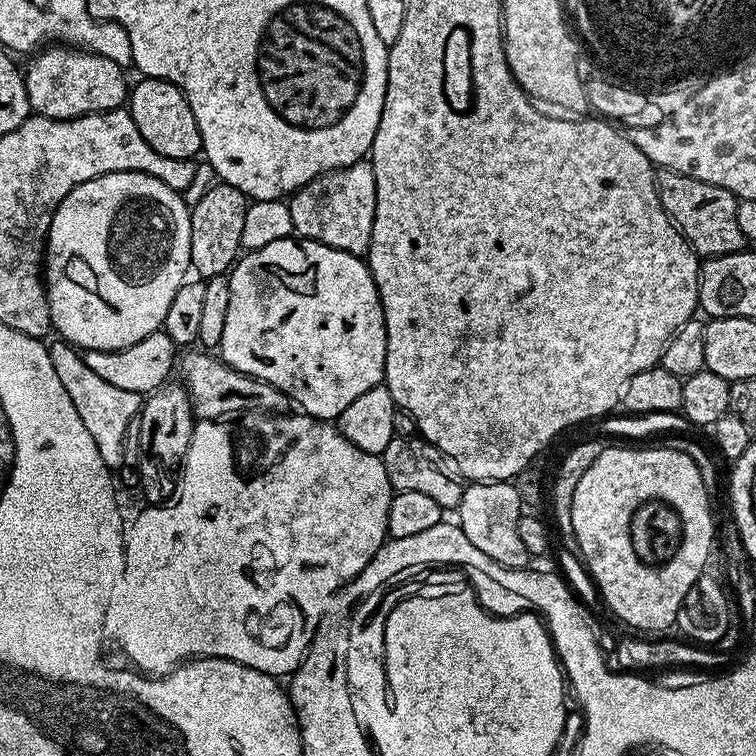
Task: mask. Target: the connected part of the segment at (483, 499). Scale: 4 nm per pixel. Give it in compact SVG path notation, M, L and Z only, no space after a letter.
M502 480L469 483L460 499L458 515L459 526L466 538L470 538L486 558L494 558L494 562L507 568L529 567L530 557L519 533L522 509L515 483Z

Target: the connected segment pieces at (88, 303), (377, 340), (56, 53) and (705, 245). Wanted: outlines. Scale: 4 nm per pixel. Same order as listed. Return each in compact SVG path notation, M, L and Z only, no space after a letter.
M102 174L70 190L50 222L46 245L48 305L59 339L84 352L113 352L161 331L166 310L170 310L170 302L174 302L174 294L178 294L192 266L191 217L183 195L150 174Z
M303 238L279 240L278 242L270 242L270 246L245 251L231 269L228 285L230 286L230 310L226 310L226 326L222 329L222 342L218 349L218 355L234 370L282 390L282 394L286 394L293 405L300 404L299 411L303 415L310 416L314 420L329 422L339 421L342 410L346 410L346 406L350 406L350 402L362 398L362 394L366 394L366 390L381 387L384 379L384 363L386 362L384 308L380 305L380 295L376 289L372 272L361 257L342 250L334 250L316 240Z
M48 46L37 51L24 72L24 85L28 95L29 109L35 115L69 120L95 112L109 112L115 108L124 108L130 95L130 80L127 80L125 69L119 68L110 58L99 56L97 52L86 52L71 46Z
M667 170L657 171L656 189L664 207L664 213L684 235L697 257L711 258L743 252L746 241L736 221L736 196L722 186L702 182L693 176L678 174Z

